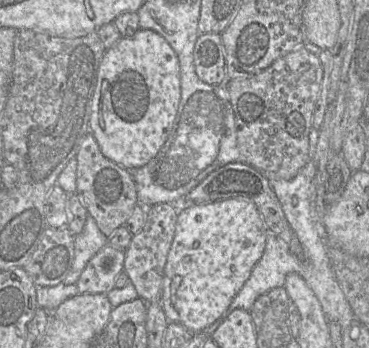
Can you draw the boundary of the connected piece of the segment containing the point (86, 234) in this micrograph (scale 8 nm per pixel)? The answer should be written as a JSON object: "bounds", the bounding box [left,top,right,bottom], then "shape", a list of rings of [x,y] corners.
{"bounds":[62,214,109,284],"shape":[[[89,214],[80,234],[75,235],[74,262],[62,283],[76,284],[90,259],[109,243],[109,238],[98,228],[96,221]]]}

